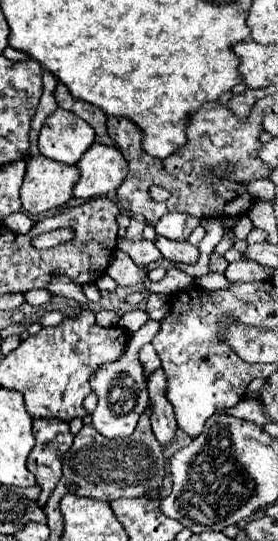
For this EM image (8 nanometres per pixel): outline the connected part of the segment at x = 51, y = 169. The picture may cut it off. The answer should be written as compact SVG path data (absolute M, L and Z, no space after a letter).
M27 157L27 173L21 185L21 203L23 209L31 215L39 215L57 207L63 207L73 197L73 187L81 171L39 157Z

